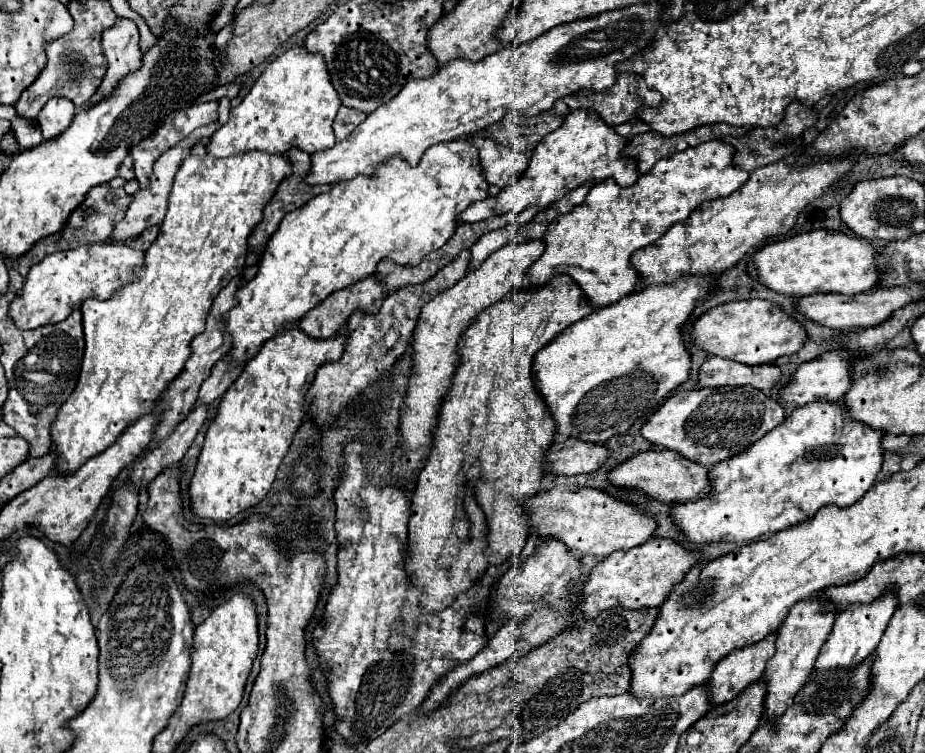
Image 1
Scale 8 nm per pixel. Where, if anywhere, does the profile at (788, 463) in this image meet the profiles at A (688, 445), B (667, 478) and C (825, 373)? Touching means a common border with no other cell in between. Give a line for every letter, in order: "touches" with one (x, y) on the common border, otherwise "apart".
A: touches (749, 446)
B: touches (703, 496)
C: touches (819, 401)

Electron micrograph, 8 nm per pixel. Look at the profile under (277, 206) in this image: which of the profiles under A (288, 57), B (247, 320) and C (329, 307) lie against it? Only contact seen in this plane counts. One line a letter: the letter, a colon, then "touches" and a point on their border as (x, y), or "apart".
A: touches (298, 148)
B: touches (296, 208)
C: apart

